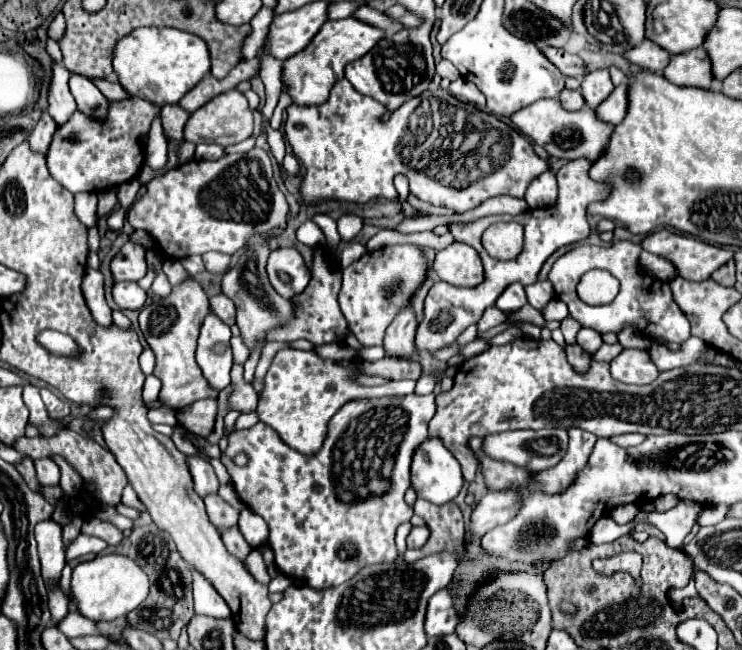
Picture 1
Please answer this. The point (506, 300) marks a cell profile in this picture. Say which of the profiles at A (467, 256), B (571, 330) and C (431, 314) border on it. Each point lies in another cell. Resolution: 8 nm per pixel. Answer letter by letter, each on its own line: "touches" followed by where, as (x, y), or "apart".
A: apart
B: apart
C: touches (507, 287)

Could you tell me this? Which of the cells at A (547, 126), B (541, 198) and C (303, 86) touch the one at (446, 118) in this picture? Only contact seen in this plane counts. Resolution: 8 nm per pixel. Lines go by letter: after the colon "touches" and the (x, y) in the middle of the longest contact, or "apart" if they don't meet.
A: touches (525, 135)
B: touches (531, 181)
C: touches (322, 103)

